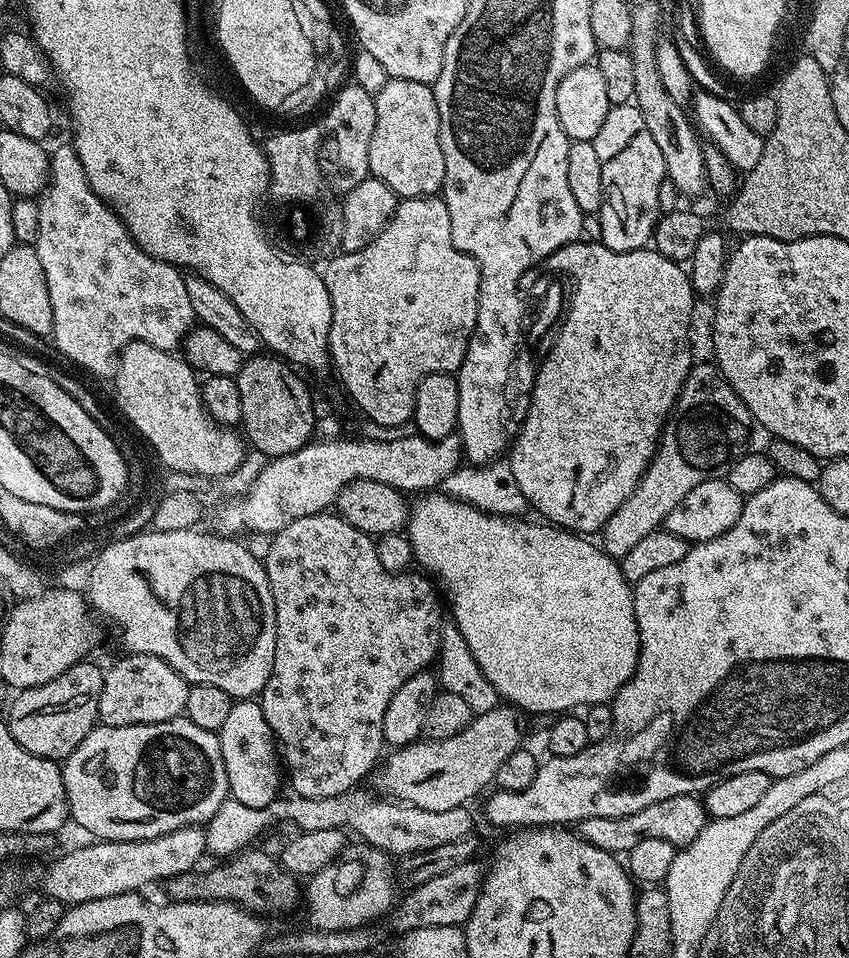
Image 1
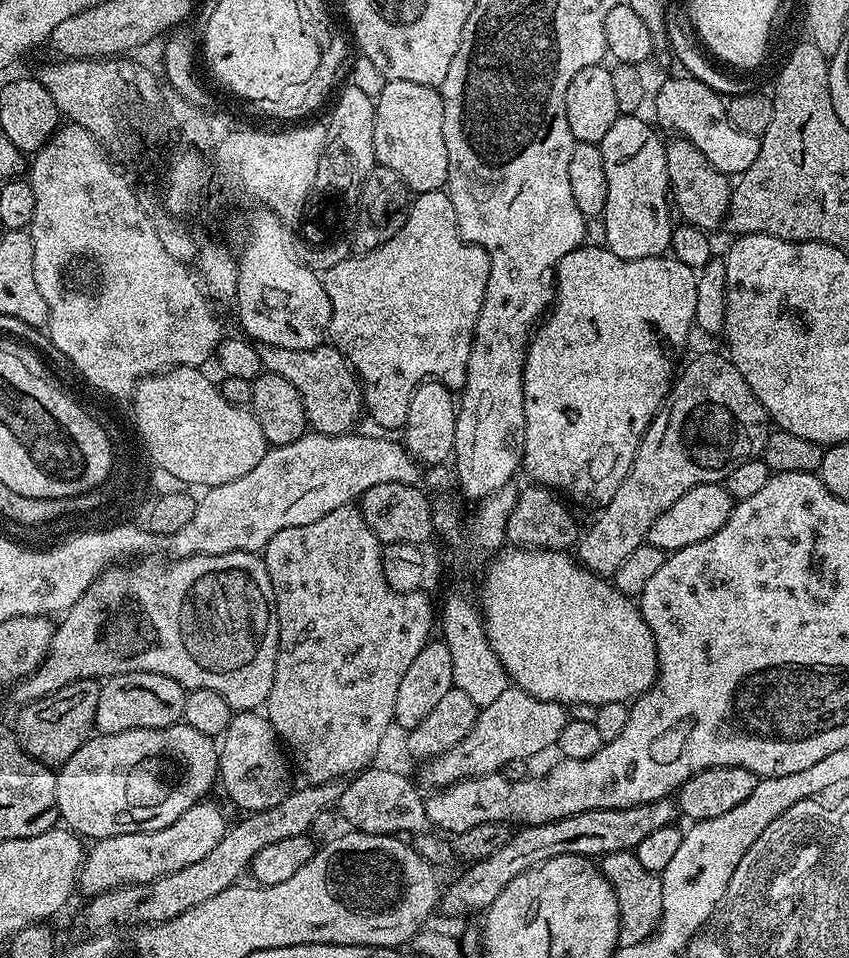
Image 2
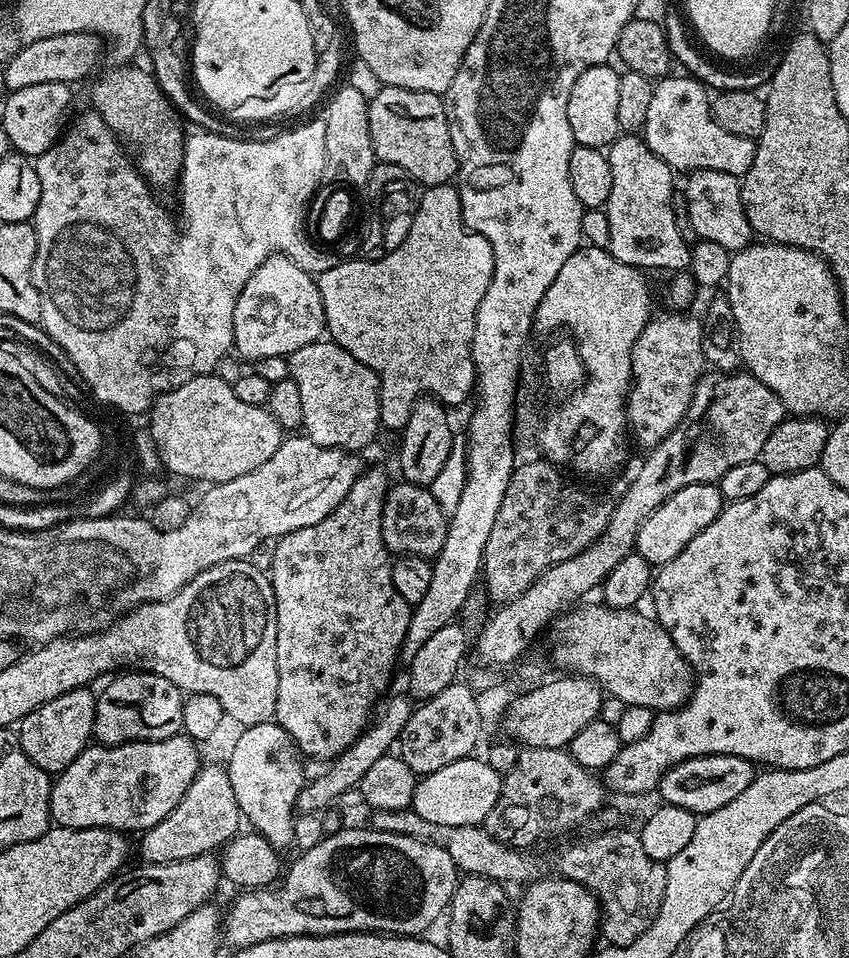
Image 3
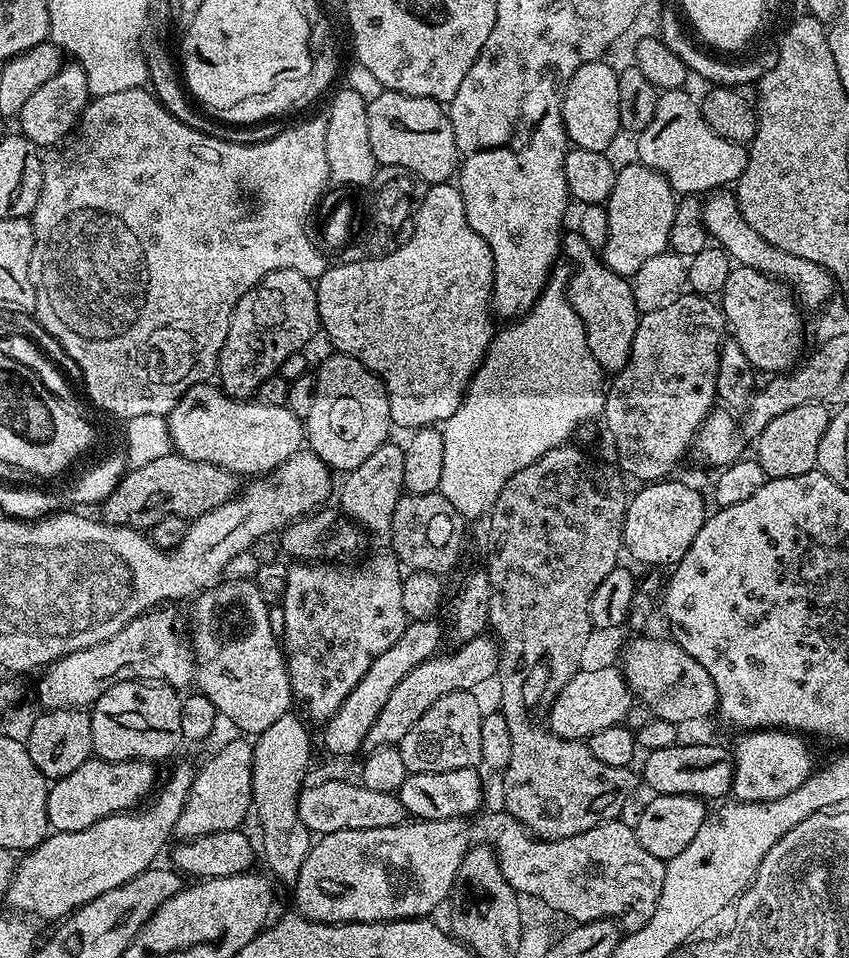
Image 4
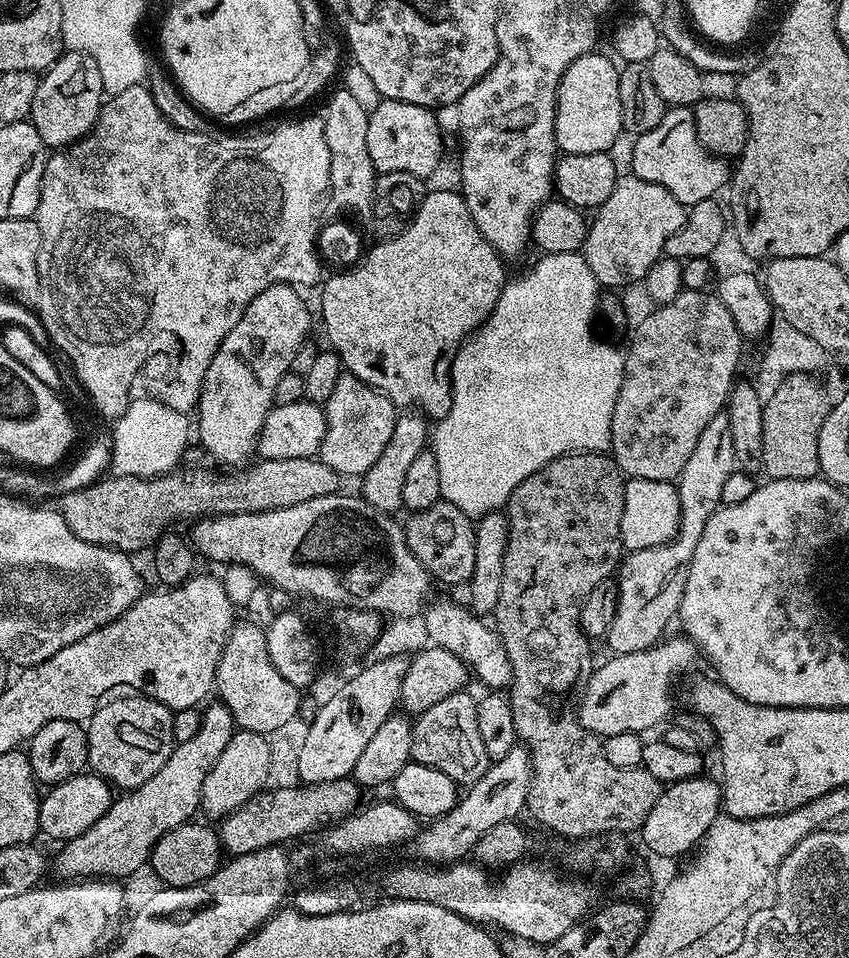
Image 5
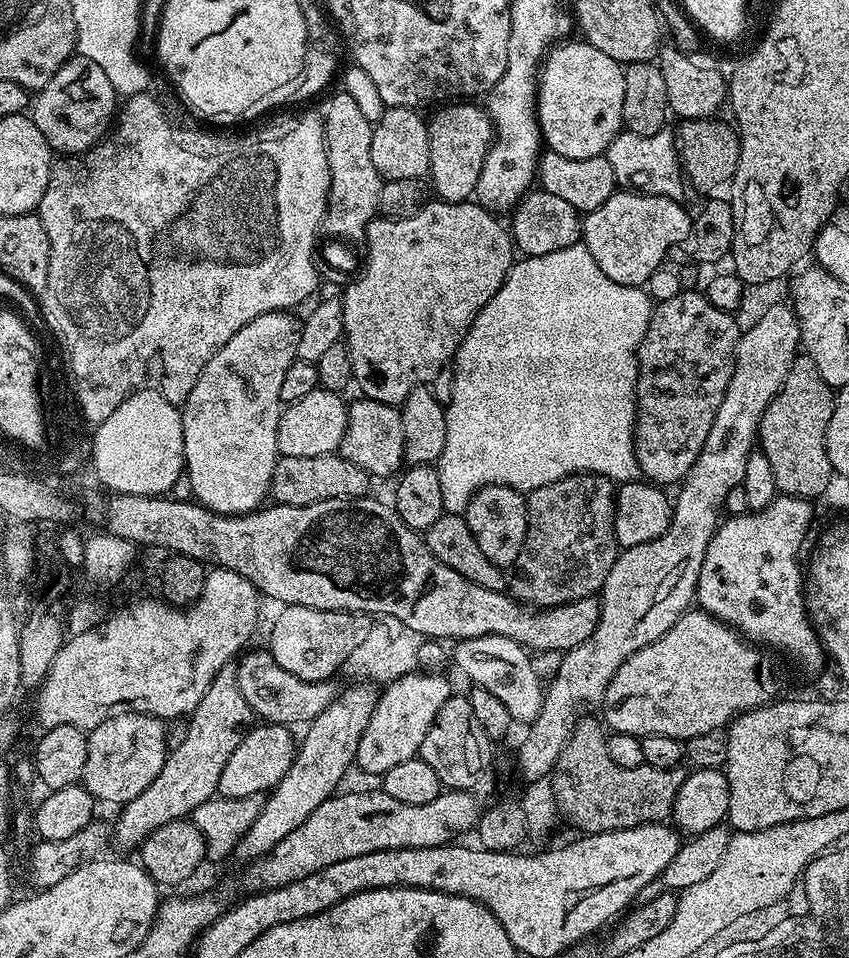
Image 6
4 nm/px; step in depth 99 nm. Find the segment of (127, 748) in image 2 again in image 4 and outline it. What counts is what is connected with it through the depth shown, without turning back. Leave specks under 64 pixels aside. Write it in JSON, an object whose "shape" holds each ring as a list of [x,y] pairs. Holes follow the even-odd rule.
{"shape":[[[93,758],[82,762],[78,770],[66,774],[48,789],[46,810],[49,829],[58,832],[86,830],[86,826],[94,826],[94,822],[102,818],[115,816],[117,812],[130,812],[143,805],[157,787],[156,768],[155,763],[146,760],[110,761]]]}

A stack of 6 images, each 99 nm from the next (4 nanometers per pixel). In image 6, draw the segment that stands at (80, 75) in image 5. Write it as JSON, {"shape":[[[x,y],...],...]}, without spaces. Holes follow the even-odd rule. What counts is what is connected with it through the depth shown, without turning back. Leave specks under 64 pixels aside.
{"shape":[[[79,54],[61,66],[30,104],[32,120],[56,154],[79,154],[99,144],[111,129],[117,112],[118,97],[114,86],[110,86],[110,78],[106,78],[98,62],[90,62],[90,58]]]}

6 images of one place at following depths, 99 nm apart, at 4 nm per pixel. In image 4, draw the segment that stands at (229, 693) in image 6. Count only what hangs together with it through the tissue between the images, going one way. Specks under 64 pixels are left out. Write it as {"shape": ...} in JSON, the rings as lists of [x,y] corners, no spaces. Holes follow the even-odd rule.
{"shape":[[[180,764],[165,780],[163,777],[158,791],[143,806],[137,806],[130,812],[117,812],[115,816],[102,818],[94,822],[94,826],[86,826],[86,830],[53,831],[37,848],[19,857],[16,873],[10,882],[6,897],[6,903],[12,907],[9,909],[27,914],[29,917],[41,916],[44,920],[56,922],[69,916],[86,902],[106,894],[106,890],[120,888],[138,874],[153,867],[157,863],[156,855],[163,850],[164,843],[170,838],[173,839],[178,814],[182,814],[186,806],[188,791],[195,777],[196,768],[193,765]]]}

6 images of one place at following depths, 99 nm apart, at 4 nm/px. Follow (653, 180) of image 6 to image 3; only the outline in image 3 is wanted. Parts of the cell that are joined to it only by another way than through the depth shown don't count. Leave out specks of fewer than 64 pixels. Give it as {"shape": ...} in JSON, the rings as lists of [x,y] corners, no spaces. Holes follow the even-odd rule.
{"shape":[[[687,74],[679,75],[662,76],[653,83],[642,138],[677,173],[718,170],[743,178],[750,170],[750,162],[754,162],[756,141],[722,130],[712,117],[712,102],[705,85]]]}

